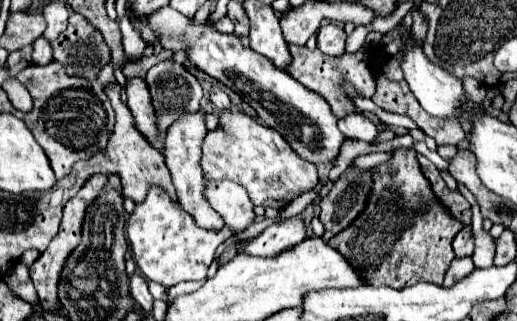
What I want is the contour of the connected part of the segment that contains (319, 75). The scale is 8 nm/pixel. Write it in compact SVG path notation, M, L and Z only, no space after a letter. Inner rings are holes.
M290 46L290 52L292 52L292 64L290 64L290 70L288 74L298 80L302 86L306 86L308 90L320 94L324 100L328 100L332 112L342 118L346 114L352 114L356 108L352 104L352 100L346 96L344 92L344 86L342 86L342 78L346 78L348 82L352 82L352 86L364 96L364 98L370 98L376 90L376 78L372 74L372 68L368 66L370 62L370 50L358 50L354 54L342 54L342 56L326 56L322 54L318 48L316 50L308 50L306 46ZM364 52L366 52L366 66L364 66Z

